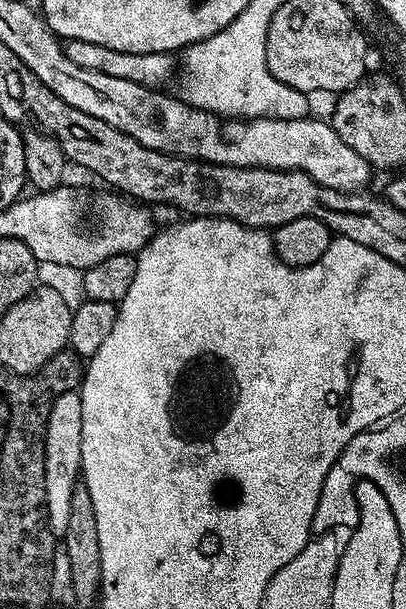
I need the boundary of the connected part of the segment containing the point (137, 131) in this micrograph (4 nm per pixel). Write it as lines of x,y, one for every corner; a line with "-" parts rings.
63,47
56,50
56,62
52,62
52,82
48,82
46,88
50,88
50,92
54,92
54,96
58,96
58,100
66,100
66,104
70,104
70,108
78,108
78,112
86,112
86,116
94,116
97,120
103,120
105,124
110,124
110,128
118,128
118,132
122,132
126,136
138,140
138,144
142,144
146,148
154,148
154,152
173,154
179,158
193,158
199,162
222,164
223,166
257,166
258,168
266,168
267,170
297,170
298,172
306,172
306,176
318,180
318,184
322,184
326,188
349,192
363,191
367,187
364,185
367,184
368,177
374,174
373,167
369,166
366,160
362,160
362,156
358,156
358,152
354,152
354,148
350,148
350,144
346,144
346,140
342,140
342,136
338,136
338,132
332,126
331,121
324,120
324,122
319,122
316,116
309,116
307,118
250,118
247,120
243,118
229,118
222,121
219,114
212,114
209,110
194,108
188,105
187,102
178,100
171,93
164,94
168,92
165,92
163,89
151,90
142,84
134,84
131,80
118,80
118,76
105,76
102,72
90,72
86,68
78,68
78,64
74,64
74,60
70,60
70,56
64,54

